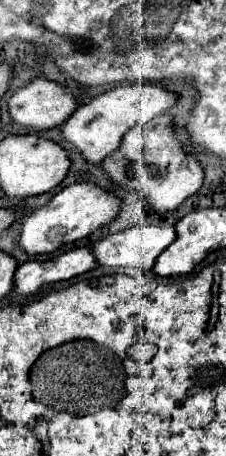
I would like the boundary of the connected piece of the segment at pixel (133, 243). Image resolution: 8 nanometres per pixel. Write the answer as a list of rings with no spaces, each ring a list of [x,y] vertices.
[[[136,225],[128,227],[122,233],[108,235],[106,239],[92,245],[92,255],[98,265],[104,267],[132,267],[140,271],[150,271],[154,267],[156,257],[176,239],[174,227],[158,227],[158,225]]]

